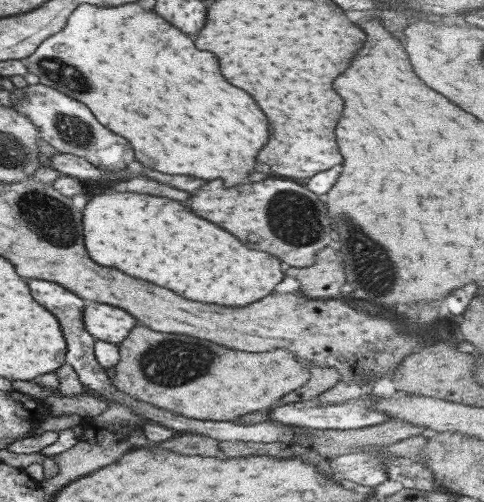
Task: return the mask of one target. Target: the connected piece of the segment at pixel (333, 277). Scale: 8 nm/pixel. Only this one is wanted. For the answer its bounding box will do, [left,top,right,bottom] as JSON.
[283,248,345,299]

